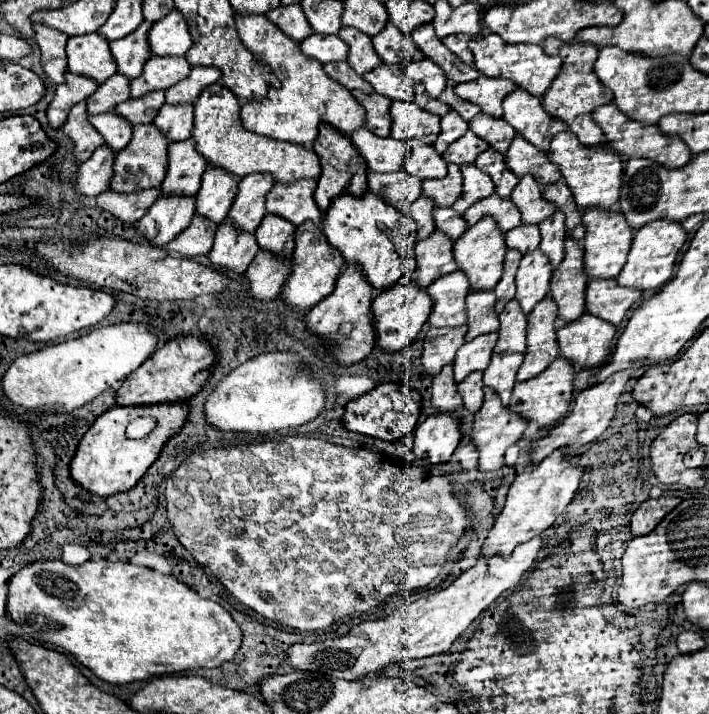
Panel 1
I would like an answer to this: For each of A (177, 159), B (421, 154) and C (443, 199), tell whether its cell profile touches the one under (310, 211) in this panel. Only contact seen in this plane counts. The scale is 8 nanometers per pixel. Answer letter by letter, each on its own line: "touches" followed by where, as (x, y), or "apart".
A: apart
B: apart
C: apart

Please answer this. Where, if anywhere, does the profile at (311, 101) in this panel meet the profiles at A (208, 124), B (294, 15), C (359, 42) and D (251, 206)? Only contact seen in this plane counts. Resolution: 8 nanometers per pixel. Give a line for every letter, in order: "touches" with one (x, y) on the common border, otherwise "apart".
A: touches (267, 135)
B: touches (281, 29)
C: apart
D: apart

